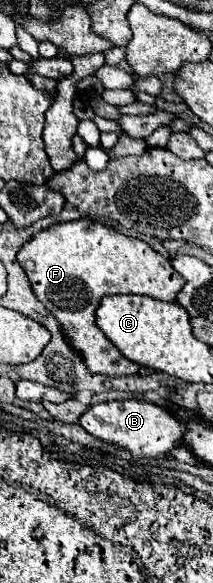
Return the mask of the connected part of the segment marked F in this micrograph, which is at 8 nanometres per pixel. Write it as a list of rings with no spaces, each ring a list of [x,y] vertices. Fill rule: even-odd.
[[[80,218],[74,222],[60,222],[60,224],[50,226],[48,230],[42,230],[30,242],[26,242],[26,246],[18,252],[18,264],[24,268],[34,294],[56,316],[62,332],[70,340],[72,348],[84,358],[86,366],[94,374],[106,374],[106,376],[132,376],[138,372],[140,366],[124,358],[114,348],[114,344],[102,334],[102,330],[96,326],[94,314],[96,314],[100,300],[106,294],[144,294],[144,296],[152,296],[156,300],[168,302],[168,300],[174,300],[178,290],[182,288],[182,276],[178,276],[170,260],[166,260],[146,242],[138,238],[128,238],[116,232],[114,228],[108,228],[100,222],[92,222],[88,218]]]

